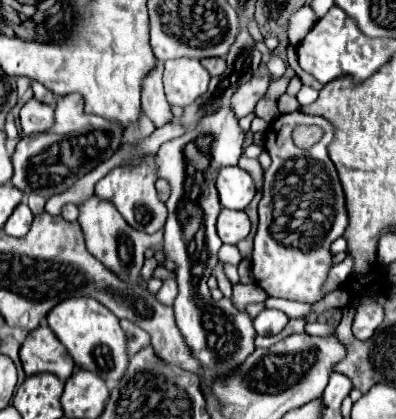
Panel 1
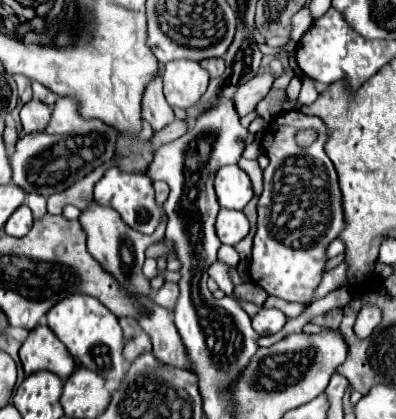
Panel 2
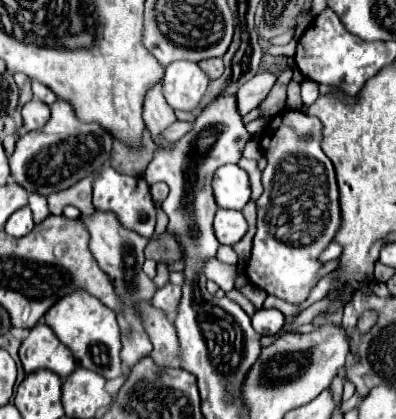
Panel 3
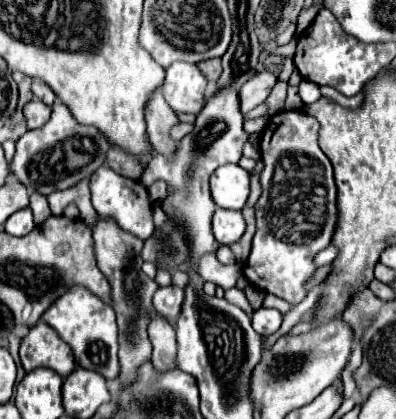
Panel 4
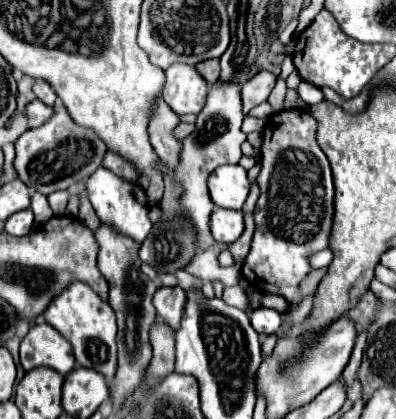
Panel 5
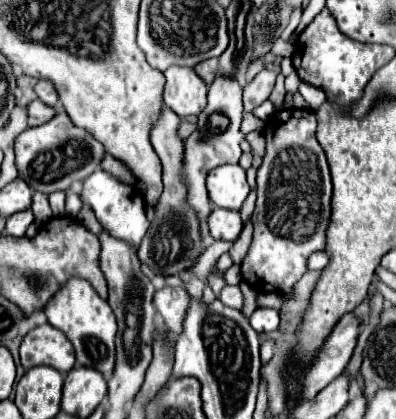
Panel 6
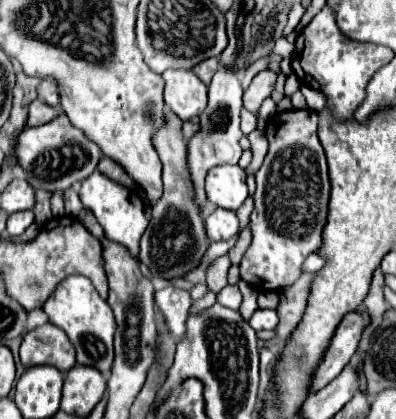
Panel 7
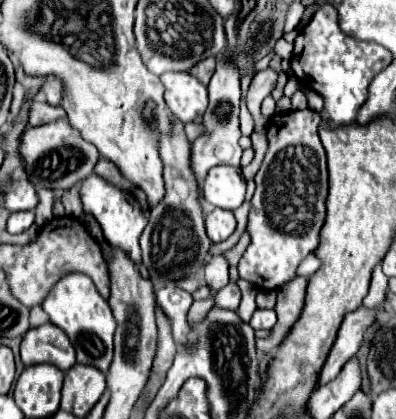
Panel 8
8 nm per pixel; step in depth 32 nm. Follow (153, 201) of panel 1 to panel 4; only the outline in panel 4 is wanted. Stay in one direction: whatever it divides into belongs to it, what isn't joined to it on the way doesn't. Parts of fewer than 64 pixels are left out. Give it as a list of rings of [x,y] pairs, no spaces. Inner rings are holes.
[[[100,166],[90,178],[90,194],[92,194],[92,206],[98,212],[98,216],[112,218],[124,232],[130,232],[140,240],[146,240],[154,232],[150,198],[140,182],[124,178],[114,170],[110,170],[108,166]]]

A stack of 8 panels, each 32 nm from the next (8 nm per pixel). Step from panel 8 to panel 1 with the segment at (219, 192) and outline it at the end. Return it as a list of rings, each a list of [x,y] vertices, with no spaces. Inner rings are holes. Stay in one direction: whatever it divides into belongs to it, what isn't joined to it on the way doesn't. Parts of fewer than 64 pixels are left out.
[[[226,166],[218,172],[216,190],[220,204],[230,210],[244,210],[256,194],[250,174],[238,166]]]

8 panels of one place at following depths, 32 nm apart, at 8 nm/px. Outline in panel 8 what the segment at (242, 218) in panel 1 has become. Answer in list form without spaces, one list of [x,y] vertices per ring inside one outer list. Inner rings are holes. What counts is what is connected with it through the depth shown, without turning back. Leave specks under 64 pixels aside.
[[[214,208],[206,214],[206,234],[212,242],[226,240],[236,228],[236,218],[232,212],[224,212],[222,208]]]

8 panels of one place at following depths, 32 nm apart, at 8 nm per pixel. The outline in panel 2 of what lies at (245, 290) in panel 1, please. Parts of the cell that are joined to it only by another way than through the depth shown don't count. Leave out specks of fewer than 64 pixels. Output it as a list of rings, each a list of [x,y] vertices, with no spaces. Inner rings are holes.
[[[246,282],[246,284],[236,286],[234,292],[236,292],[238,298],[248,300],[248,302],[254,302],[256,306],[262,306],[264,300],[266,300],[266,296],[268,296],[260,286],[256,286],[256,284],[252,284],[252,282]]]

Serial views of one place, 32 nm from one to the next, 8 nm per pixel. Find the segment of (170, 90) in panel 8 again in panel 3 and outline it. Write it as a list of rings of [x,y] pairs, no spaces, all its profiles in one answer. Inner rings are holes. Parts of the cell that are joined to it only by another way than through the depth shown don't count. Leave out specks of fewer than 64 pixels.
[[[180,60],[180,62],[172,62],[166,68],[162,92],[166,102],[174,110],[194,112],[200,106],[206,86],[208,86],[208,76],[204,76],[198,64]]]

